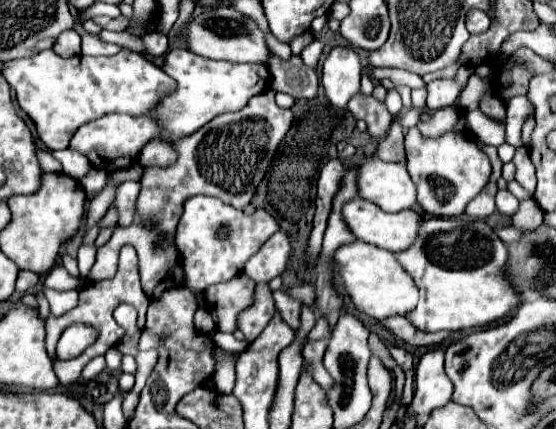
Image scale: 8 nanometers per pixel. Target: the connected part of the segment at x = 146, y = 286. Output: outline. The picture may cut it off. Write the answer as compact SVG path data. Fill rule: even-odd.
M275 91L255 95L241 111L225 113L203 125L191 137L183 137L173 143L177 161L167 167L143 167L141 193L137 197L137 211L129 227L115 227L111 239L97 249L97 261L89 273L89 281L111 279L117 273L119 251L123 245L133 245L138 255L138 268L143 281L143 291L151 303L155 303L165 291L183 285L185 271L179 269L181 257L173 245L175 227L181 219L183 205L189 197L211 195L223 203L243 209L259 181L263 179L277 145L285 137L293 123L291 109L281 109L275 103ZM157 287L165 289L157 289Z

